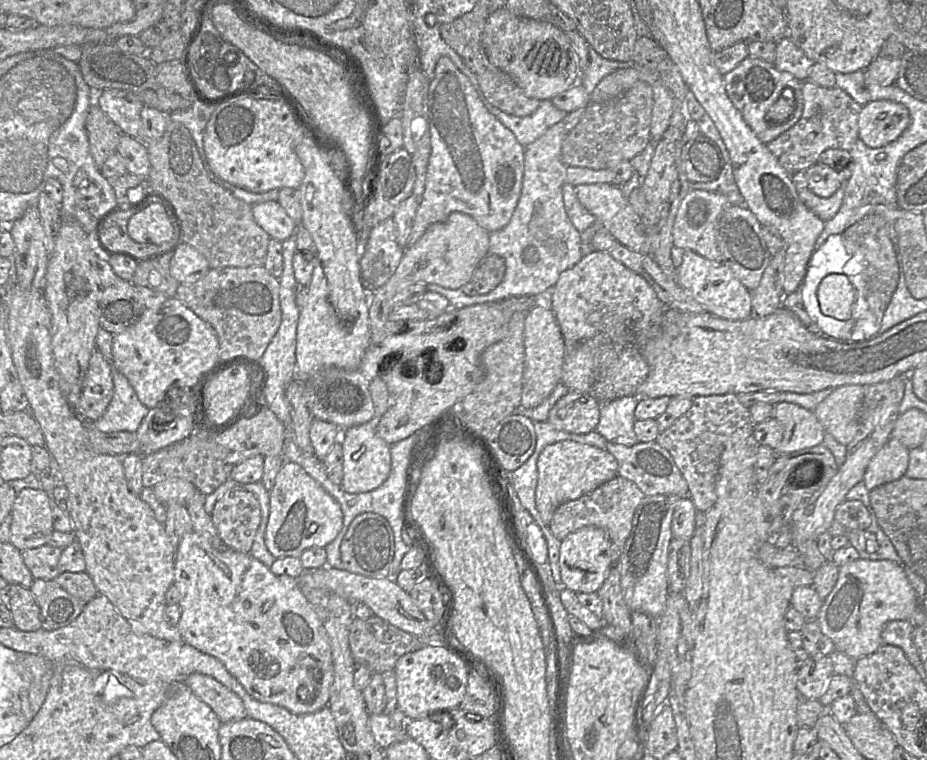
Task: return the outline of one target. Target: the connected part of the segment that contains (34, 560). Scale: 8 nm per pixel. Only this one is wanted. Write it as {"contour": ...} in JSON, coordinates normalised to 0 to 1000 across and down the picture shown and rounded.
{"contour":[[[46,717],[24,725],[24,734],[37,762],[58,763],[66,755],[64,736],[66,721]]]}

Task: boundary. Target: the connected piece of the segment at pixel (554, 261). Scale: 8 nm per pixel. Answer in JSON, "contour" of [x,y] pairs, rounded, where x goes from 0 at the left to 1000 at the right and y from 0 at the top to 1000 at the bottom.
{"contour":[[[631,141],[611,149],[611,153],[594,166],[584,180],[566,193],[563,250],[550,292],[540,303],[528,308],[528,332],[539,337],[546,347],[540,372],[522,388],[505,389],[497,380],[483,380],[471,374],[461,374],[461,382],[476,387],[485,397],[487,405],[501,405],[515,400],[540,397],[558,389],[586,389],[601,372],[604,362],[621,349],[629,338],[627,307],[616,293],[607,266],[606,245],[609,241],[611,217],[606,212],[606,189],[613,175],[624,163]]]}

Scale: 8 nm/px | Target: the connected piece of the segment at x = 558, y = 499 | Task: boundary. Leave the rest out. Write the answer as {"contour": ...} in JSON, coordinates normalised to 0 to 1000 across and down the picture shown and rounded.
{"contour":[[[618,579],[600,582],[587,589],[580,601],[579,617],[578,666],[590,691],[604,664],[641,646],[667,626],[667,608],[657,593]]]}

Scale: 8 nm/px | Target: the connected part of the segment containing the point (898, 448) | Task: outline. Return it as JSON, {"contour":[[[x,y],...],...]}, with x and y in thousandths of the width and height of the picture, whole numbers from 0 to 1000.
{"contour":[[[960,576],[937,608],[931,634],[936,646],[976,625],[981,591]]]}

